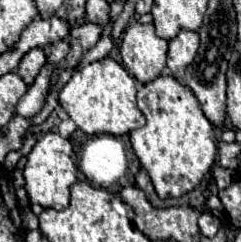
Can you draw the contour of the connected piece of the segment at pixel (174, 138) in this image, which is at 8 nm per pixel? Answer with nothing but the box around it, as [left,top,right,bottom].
[131,75,217,199]

